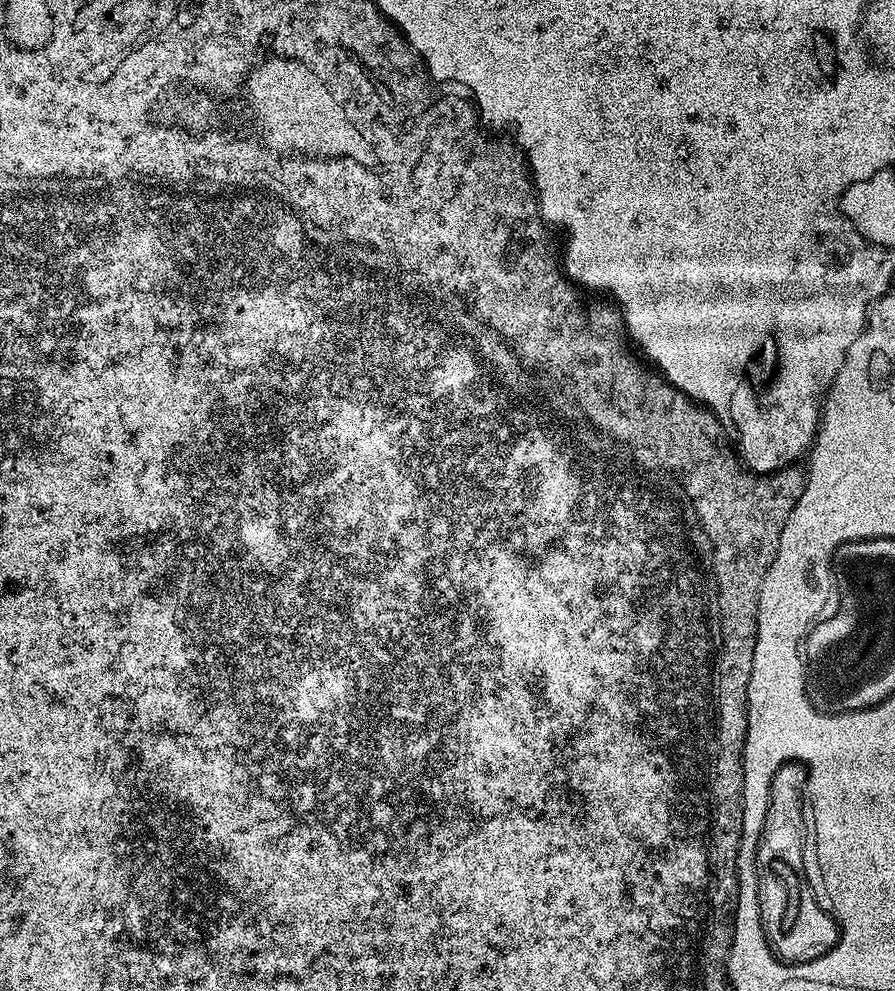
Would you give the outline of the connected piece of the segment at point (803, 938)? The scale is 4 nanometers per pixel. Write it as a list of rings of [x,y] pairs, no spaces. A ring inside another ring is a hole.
[[[789,762],[776,771],[770,782],[768,809],[760,841],[756,843],[756,889],[764,935],[772,951],[790,964],[817,960],[826,955],[838,939],[838,924],[833,913],[824,912],[816,901],[804,873],[804,828],[806,832],[806,769],[799,762]]]

